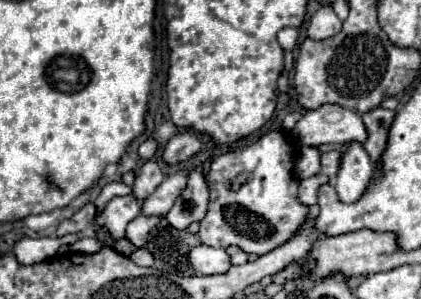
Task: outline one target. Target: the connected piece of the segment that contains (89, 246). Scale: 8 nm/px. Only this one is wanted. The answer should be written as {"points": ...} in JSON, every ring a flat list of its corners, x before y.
{"points":[[81,238,81,240,77,240,75,244,69,246,71,252,85,252,85,254,95,254,101,248,103,248,103,244,95,238]]}

